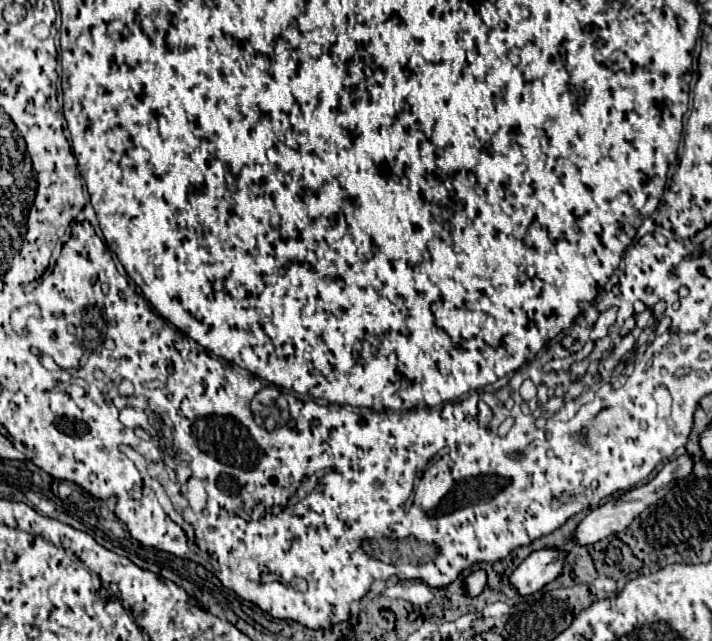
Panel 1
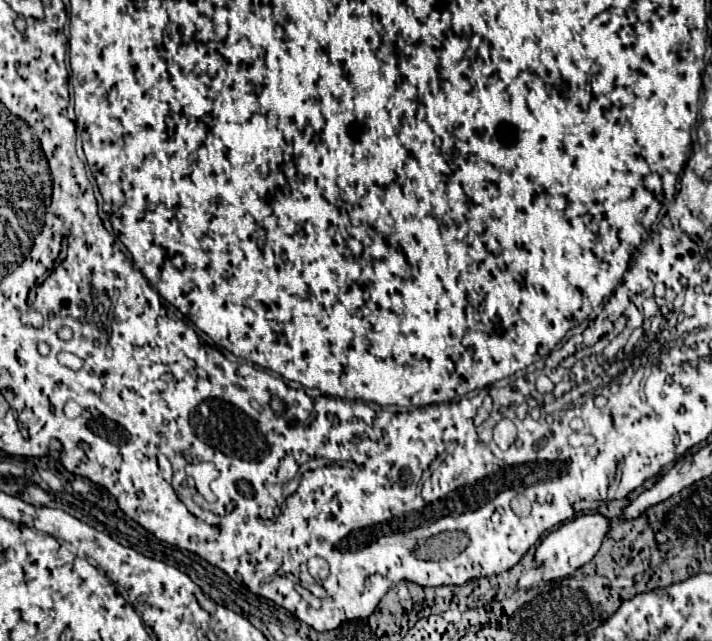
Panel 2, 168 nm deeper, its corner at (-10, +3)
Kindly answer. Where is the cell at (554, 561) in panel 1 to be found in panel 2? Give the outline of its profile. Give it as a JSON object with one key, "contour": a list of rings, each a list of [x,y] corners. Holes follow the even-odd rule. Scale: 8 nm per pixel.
{"contour":[[[590,514],[590,516],[580,516],[572,522],[562,524],[558,530],[550,532],[542,544],[536,550],[536,564],[542,568],[544,572],[544,580],[558,580],[558,578],[566,578],[570,576],[574,570],[578,570],[580,566],[584,566],[586,562],[590,562],[594,558],[594,554],[598,552],[602,538],[608,532],[608,520],[600,514]]]}

